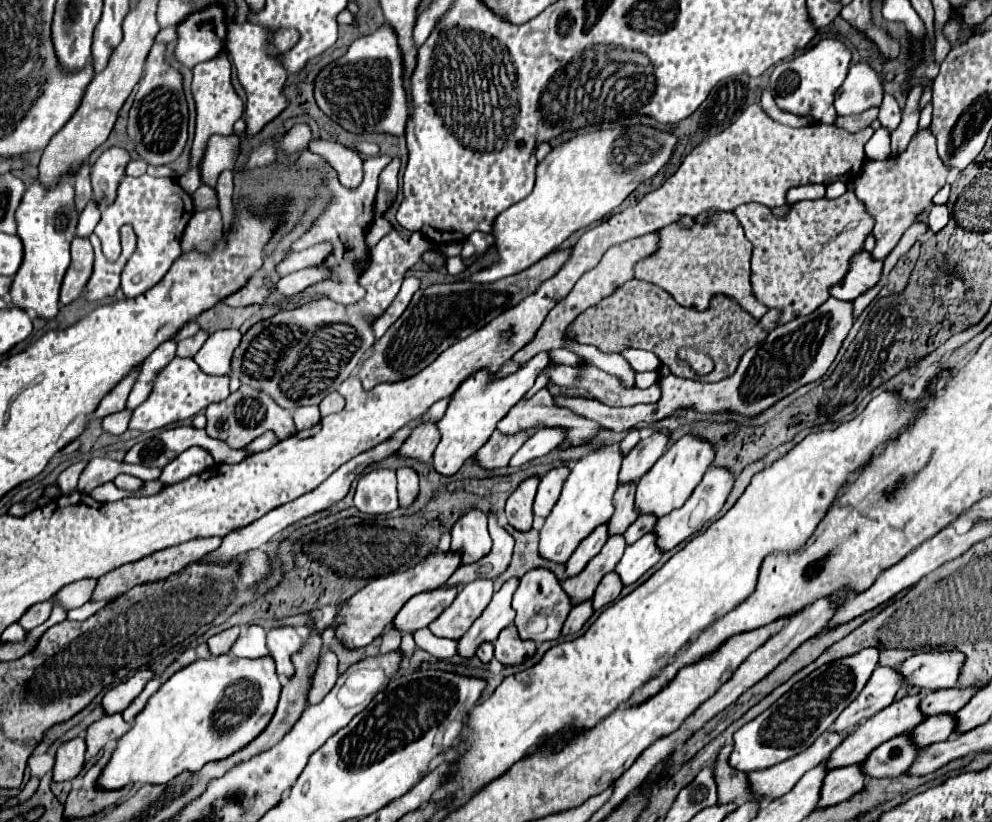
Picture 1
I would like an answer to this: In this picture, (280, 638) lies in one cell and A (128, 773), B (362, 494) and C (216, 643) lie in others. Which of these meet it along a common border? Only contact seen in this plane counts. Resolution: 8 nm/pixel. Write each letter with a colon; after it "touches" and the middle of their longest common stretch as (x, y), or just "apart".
A: touches (275, 665)
B: apart
C: apart

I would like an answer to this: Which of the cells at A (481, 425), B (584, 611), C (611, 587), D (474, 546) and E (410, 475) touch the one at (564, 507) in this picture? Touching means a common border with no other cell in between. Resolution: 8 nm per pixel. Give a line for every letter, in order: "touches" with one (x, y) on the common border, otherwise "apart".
A: apart
B: apart
C: apart
D: apart
E: apart

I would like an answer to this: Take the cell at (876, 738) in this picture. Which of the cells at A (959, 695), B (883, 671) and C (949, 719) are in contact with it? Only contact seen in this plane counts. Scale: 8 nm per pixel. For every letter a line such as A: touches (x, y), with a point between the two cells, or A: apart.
A: touches (921, 707)
B: touches (875, 714)
C: touches (918, 724)

